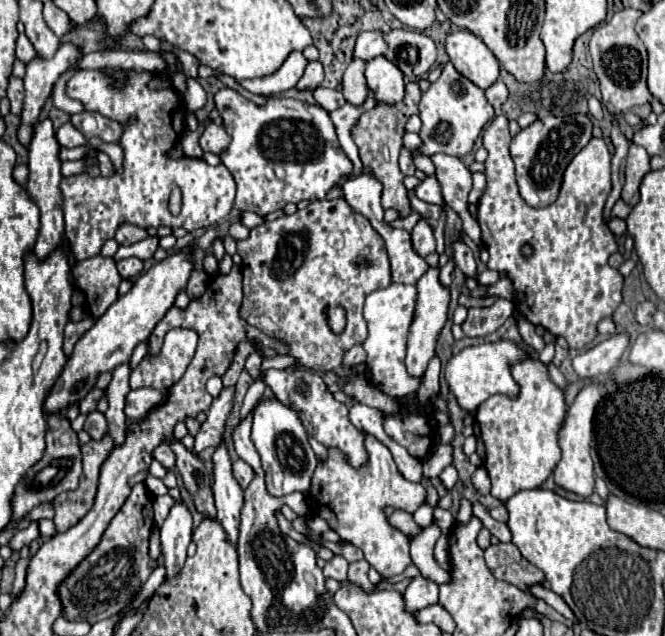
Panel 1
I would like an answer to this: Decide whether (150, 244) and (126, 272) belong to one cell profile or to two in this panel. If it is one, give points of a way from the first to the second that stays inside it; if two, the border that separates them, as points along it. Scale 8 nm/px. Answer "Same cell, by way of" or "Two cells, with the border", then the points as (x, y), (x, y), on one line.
Two cells, with the border (116, 262), (119, 262), (119, 260), (124, 260), (125, 258), (137, 257), (141, 260), (144, 260), (146, 263)

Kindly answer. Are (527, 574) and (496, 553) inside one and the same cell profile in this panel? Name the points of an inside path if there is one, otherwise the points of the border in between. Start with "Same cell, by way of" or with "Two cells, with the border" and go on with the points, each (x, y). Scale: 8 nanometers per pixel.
Same cell, by way of (510, 566)

